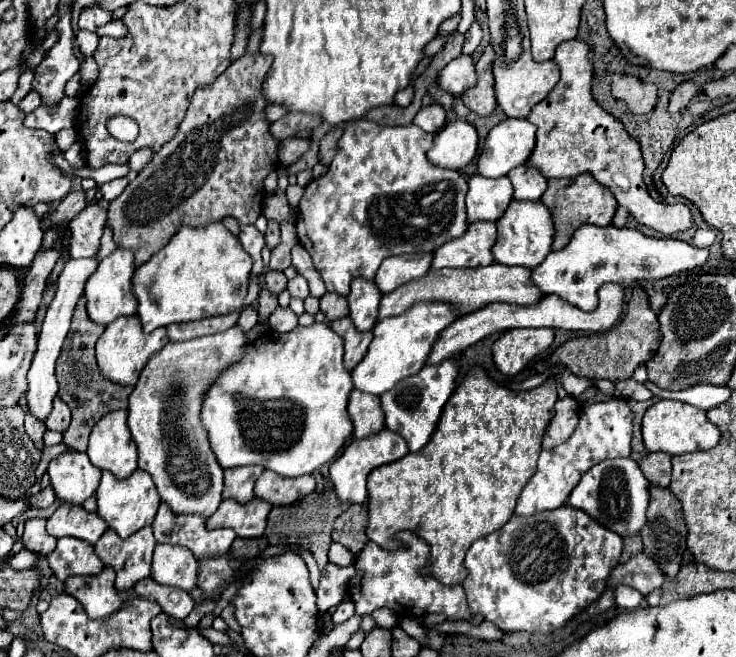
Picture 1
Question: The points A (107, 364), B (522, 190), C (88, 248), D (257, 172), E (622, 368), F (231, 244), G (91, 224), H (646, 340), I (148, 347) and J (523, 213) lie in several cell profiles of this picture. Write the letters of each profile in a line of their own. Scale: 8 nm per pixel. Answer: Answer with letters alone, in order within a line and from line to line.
A I
B
C G
D
E H
F
J

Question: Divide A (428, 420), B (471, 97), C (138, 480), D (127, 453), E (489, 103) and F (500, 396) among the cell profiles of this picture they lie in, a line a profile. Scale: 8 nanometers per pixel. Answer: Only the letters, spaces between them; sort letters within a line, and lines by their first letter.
A
B E
C
D
F

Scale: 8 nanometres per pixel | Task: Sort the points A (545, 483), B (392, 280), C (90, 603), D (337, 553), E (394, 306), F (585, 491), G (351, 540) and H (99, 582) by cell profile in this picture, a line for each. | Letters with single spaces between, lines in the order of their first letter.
A
B
C H
D
E
F
G

